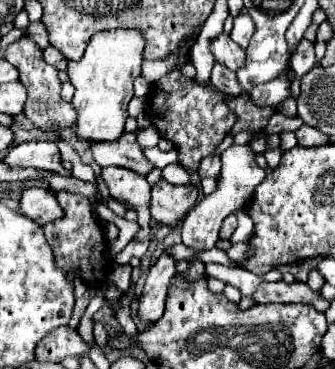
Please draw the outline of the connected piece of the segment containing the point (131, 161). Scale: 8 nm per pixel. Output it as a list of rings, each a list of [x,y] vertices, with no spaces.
[[[125,133],[119,141],[113,143],[95,143],[91,145],[93,149],[93,157],[101,167],[109,167],[109,165],[117,165],[117,167],[125,167],[131,169],[139,175],[149,175],[155,165],[143,155],[139,143],[137,143],[137,133]]]

